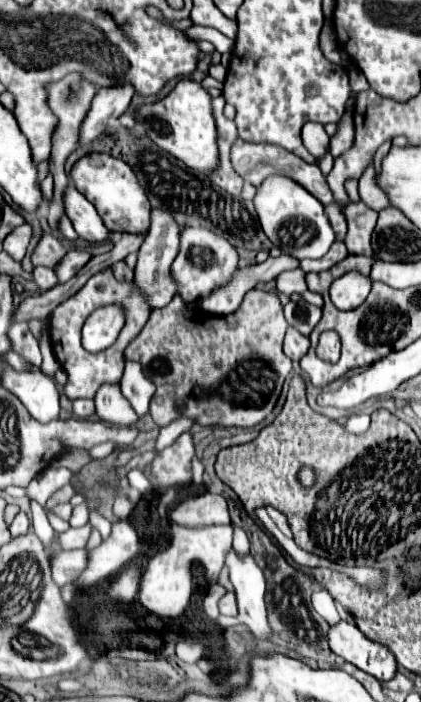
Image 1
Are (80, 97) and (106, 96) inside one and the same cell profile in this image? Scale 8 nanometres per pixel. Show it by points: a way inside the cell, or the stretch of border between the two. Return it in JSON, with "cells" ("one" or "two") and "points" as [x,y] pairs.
{"cells":"two","points":[[79,145],[80,128],[91,108],[91,103],[97,94],[98,88]]}

